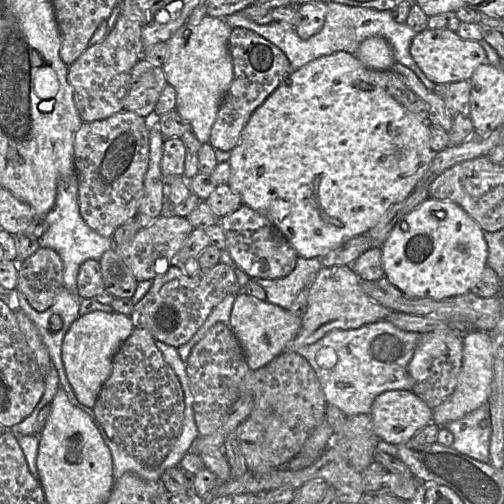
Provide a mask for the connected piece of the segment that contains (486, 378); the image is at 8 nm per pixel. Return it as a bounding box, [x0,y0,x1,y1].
[432,332,494,427]

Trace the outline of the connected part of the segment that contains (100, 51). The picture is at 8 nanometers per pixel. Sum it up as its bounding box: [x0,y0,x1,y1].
[68,14,144,122]

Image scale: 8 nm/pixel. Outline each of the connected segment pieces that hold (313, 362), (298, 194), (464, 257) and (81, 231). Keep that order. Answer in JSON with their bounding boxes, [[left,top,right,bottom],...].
[[298,320,421,417],[227,52,435,258],[382,197,488,300],[39,173,114,293]]

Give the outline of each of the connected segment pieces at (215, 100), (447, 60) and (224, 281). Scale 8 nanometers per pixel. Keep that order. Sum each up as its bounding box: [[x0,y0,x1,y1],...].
[[162,15,233,144],[410,28,488,84],[129,262,239,348]]

